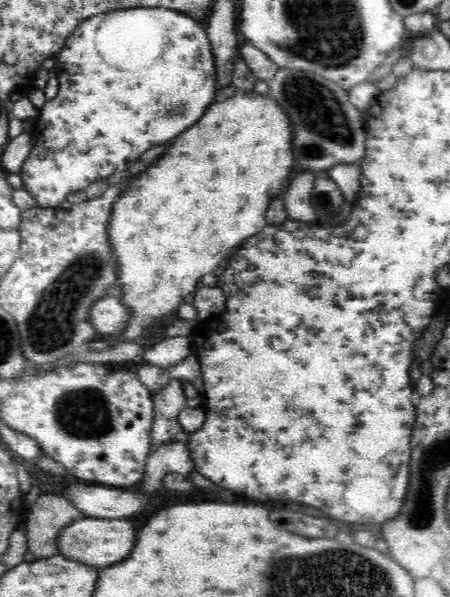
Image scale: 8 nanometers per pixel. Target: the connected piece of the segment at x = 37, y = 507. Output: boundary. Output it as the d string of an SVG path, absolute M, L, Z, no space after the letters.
M54 490L30 504L32 506L27 506L23 522L26 525L28 550L37 558L56 555L56 540L60 536L60 530L64 526L70 526L70 522L74 520L87 517L68 502L64 495Z

